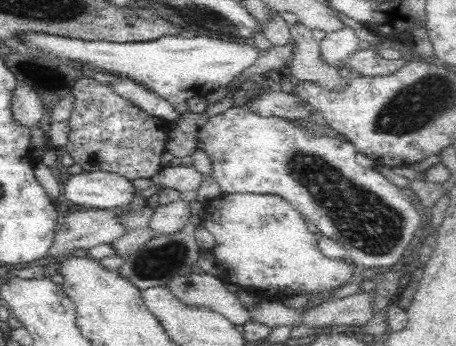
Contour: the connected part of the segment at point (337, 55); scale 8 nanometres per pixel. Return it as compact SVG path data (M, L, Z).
M346 25L342 29L326 33L318 45L322 58L337 67L364 46L355 35L354 30Z

